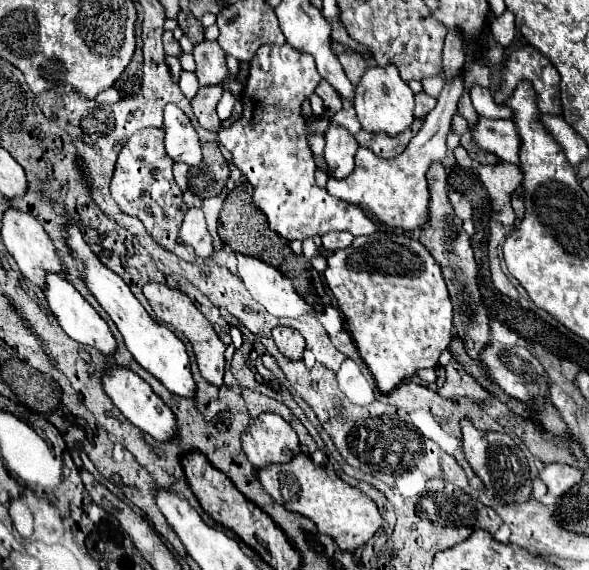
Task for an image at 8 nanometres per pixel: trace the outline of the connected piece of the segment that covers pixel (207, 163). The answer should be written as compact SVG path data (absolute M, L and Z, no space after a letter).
M217 142L203 144L203 162L189 168L189 190L201 200L221 194L229 180L227 160L223 158Z

